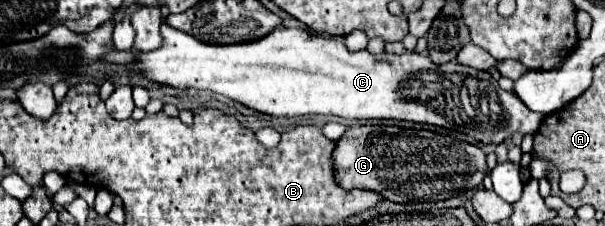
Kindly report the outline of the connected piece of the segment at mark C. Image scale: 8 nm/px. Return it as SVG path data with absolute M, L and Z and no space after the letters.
M161 23L161 35L165 39L163 47L151 53L139 53L137 63L139 71L147 73L147 79L161 85L173 87L197 87L221 93L233 101L239 101L255 111L269 115L339 115L345 119L403 119L415 123L441 125L447 129L459 129L477 141L483 143L501 143L511 139L515 131L535 133L535 129L543 121L543 113L535 113L527 109L515 93L503 91L497 85L497 79L489 71L477 71L451 61L447 65L435 65L427 55L405 51L403 55L379 53L373 55L367 49L349 51L343 39L311 35L307 29L275 29L269 37L261 37L261 41L245 43L245 45L209 45L201 43L187 33L181 33Z

